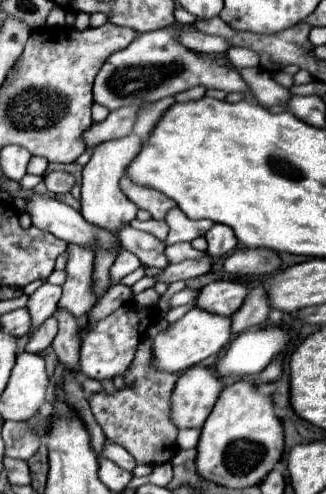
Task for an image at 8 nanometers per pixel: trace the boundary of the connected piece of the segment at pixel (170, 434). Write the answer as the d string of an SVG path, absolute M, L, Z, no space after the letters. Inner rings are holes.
M158 320L156 324L152 324L146 332L146 338L140 342L138 352L134 362L130 364L130 368L124 374L124 382L126 386L122 390L116 390L114 394L106 394L106 392L96 392L90 394L90 408L94 418L98 420L98 424L102 426L106 440L116 442L120 446L124 446L138 464L164 464L168 462L174 454L176 454L176 434L178 430L174 430L174 426L170 424L168 418L168 410L170 410L170 392L178 380L178 374L170 376L168 372L154 372L154 368L150 368L150 344L152 338L162 332L168 326L166 320ZM120 414L132 414L130 426L120 418Z

